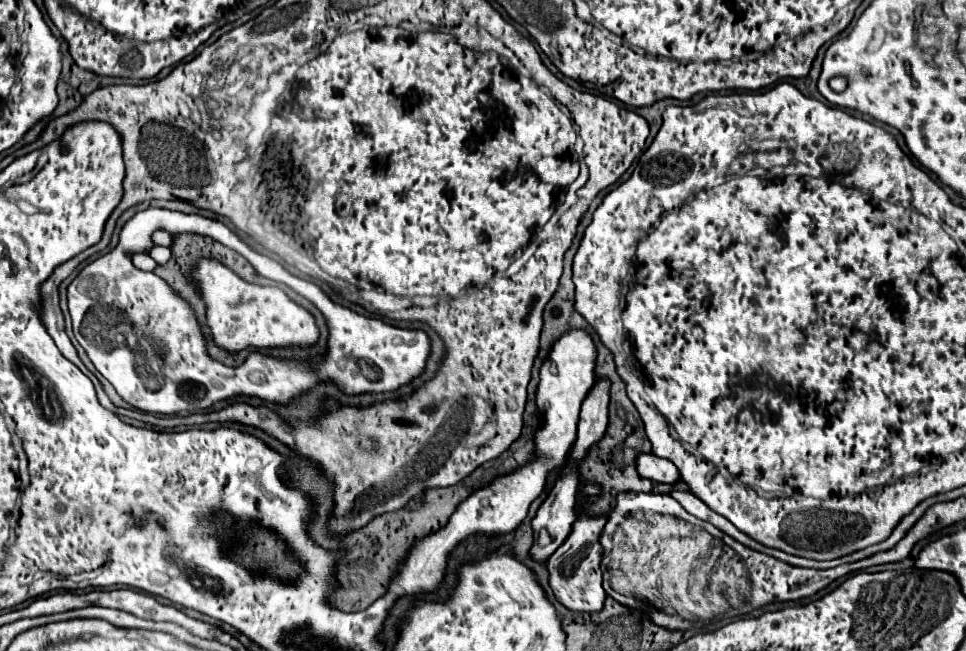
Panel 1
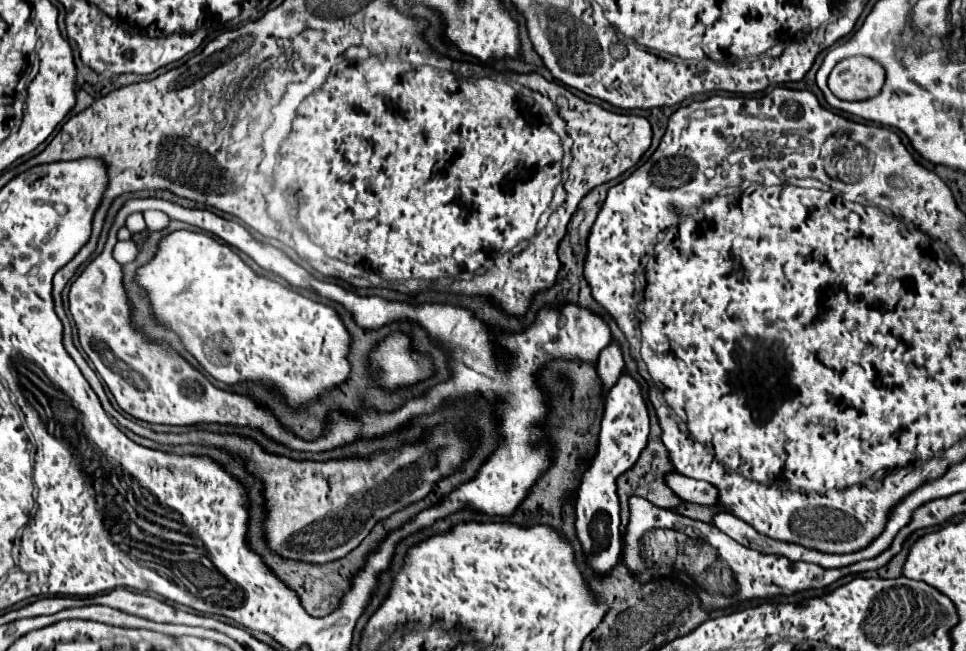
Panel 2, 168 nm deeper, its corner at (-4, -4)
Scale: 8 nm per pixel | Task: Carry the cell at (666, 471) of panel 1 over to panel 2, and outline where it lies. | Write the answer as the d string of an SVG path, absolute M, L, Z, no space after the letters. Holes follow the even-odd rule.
M668 472L664 476L666 484L670 486L670 490L682 498L682 500L688 500L688 502L696 502L696 504L706 504L706 506L712 506L716 504L716 488L712 488L712 484L708 482L702 482L702 480L694 480L694 478L688 478L684 474L678 474L678 472Z

